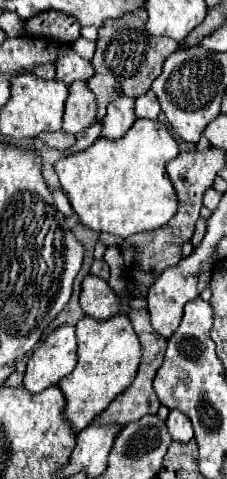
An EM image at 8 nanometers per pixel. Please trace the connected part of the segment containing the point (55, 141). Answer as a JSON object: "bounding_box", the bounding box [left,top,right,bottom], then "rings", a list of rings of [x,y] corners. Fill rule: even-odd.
{"bounding_box":[40,131,74,151],"rings":[[[56,131],[56,133],[42,133],[40,137],[40,143],[44,143],[44,145],[48,145],[48,147],[54,147],[54,149],[62,149],[62,151],[66,151],[68,147],[72,147],[74,145],[74,135],[70,135],[70,133],[64,133],[64,131]]]}

